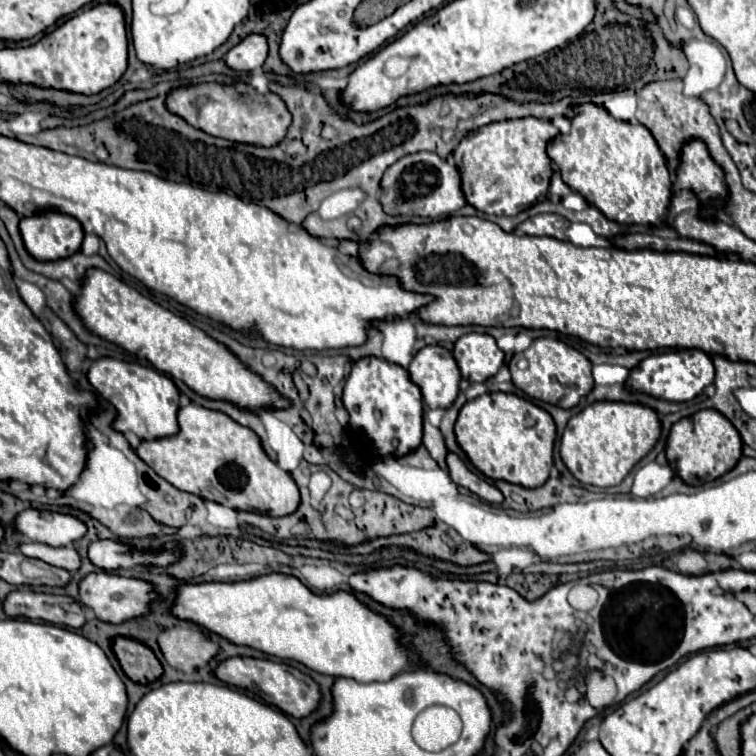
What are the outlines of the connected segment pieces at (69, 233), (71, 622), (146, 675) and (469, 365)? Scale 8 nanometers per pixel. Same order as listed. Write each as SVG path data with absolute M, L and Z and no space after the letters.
M33 215L19 223L25 249L37 261L57 261L79 251L83 241L81 223L69 215Z
M17 589L7 595L3 611L15 619L37 619L71 629L81 629L85 625L83 605L69 595L47 595L31 589Z
M127 637L113 639L113 651L119 659L123 673L135 683L147 685L163 675L163 667L155 657L155 653L147 645L135 639L127 639Z
M469 333L457 339L453 357L461 369L463 379L471 383L483 383L501 369L505 353L497 347L491 335Z

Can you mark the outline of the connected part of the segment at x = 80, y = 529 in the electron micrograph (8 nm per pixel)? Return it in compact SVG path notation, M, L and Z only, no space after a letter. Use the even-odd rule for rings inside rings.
M25 509L17 515L15 527L31 541L53 547L67 547L87 535L87 525L79 517L57 511Z

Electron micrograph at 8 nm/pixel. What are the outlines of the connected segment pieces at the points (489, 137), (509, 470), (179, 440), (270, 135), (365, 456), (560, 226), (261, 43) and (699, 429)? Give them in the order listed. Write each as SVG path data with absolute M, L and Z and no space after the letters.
M521 117L483 125L463 137L453 151L453 157L461 173L467 203L487 215L517 215L531 205L545 201L551 177L551 161L545 147L557 133L559 129L549 121Z
M497 391L497 393L479 395L467 401L459 411L459 417L455 423L455 435L457 435L459 445L471 459L471 463L491 479L503 479L503 481L517 483L523 487L541 487L549 477L549 469L553 465L555 421L545 409L537 407L525 397Z
M185 405L177 413L179 433L161 439L143 439L137 455L165 481L181 491L217 501L237 511L255 511L283 517L297 509L299 489L293 477L265 453L255 431L241 427L227 415L199 405Z
M235 81L231 85L201 83L177 87L167 93L165 107L169 113L183 117L195 129L201 129L213 137L247 143L255 147L275 147L285 137L293 123L287 103L273 91L257 93L249 83Z
M363 357L355 361L341 399L351 417L351 427L347 429L351 447L347 447L345 459L353 471L357 471L357 465L369 465L373 459L387 455L405 455L421 445L423 399L403 367L379 357Z
M543 213L543 215L535 215L529 217L527 221L523 221L519 225L519 229L525 235L549 235L555 239L565 239L565 231L569 229L569 221L561 215L555 213Z
M251 33L225 55L225 63L237 71L253 71L265 63L267 53L267 37L261 33Z
M703 409L673 425L667 439L667 459L685 483L703 485L731 471L741 457L741 447L741 435L733 423L715 409Z

